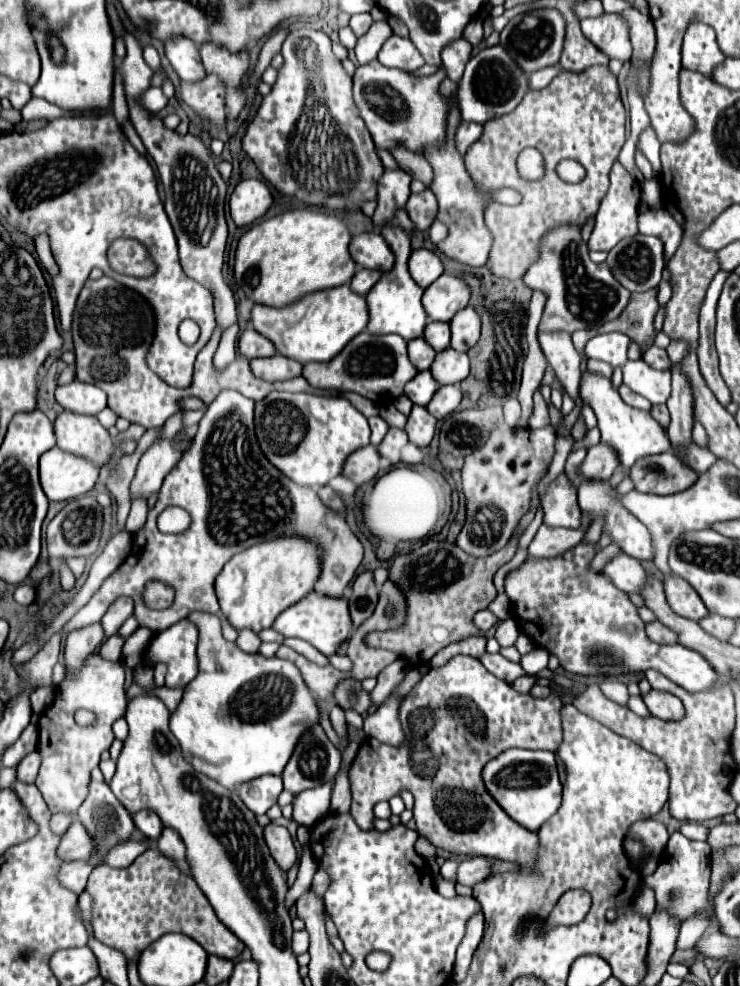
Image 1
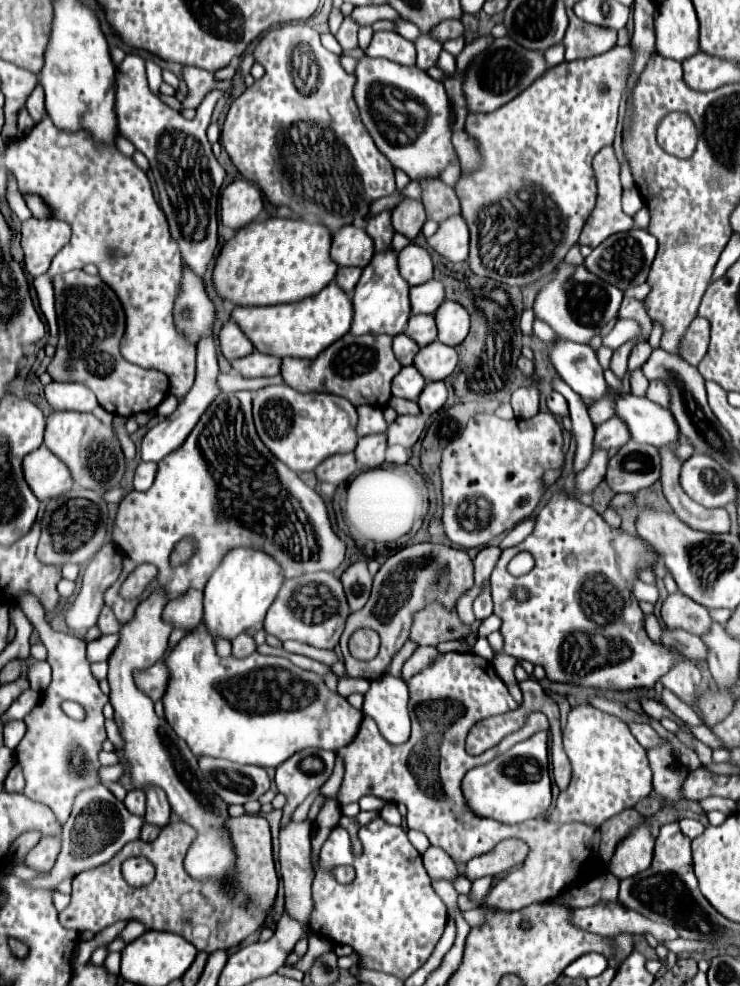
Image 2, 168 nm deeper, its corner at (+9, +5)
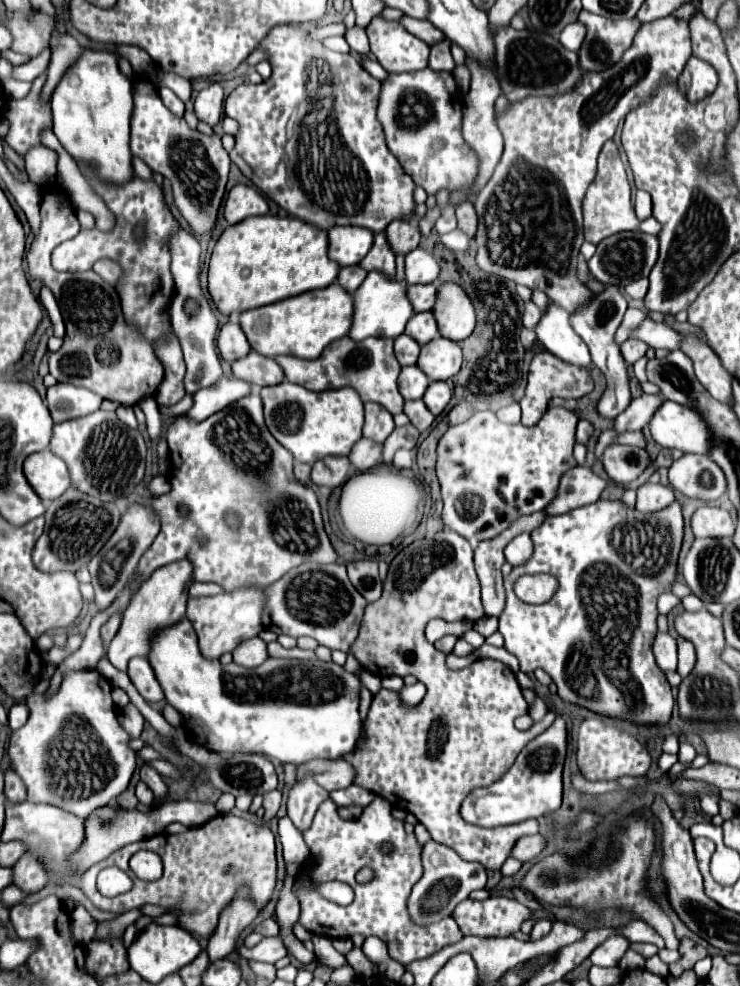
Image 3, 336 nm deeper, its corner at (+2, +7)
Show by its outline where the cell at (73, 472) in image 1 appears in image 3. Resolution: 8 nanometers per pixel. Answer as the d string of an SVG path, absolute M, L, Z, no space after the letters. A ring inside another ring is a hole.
M50 449L28 455L24 461L24 475L42 501L52 501L70 487L66 463Z

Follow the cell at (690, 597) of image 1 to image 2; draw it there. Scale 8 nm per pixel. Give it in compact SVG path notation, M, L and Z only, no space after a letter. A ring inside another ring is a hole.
M681 591L669 595L663 601L661 619L667 629L685 629L697 637L703 637L703 631L707 631L707 627L713 623L709 611L693 599L685 597Z

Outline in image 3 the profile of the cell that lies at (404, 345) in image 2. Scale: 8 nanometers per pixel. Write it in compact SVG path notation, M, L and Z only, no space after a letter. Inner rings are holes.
M400 335L394 339L394 353L400 365L416 365L420 355L420 345L412 337Z

